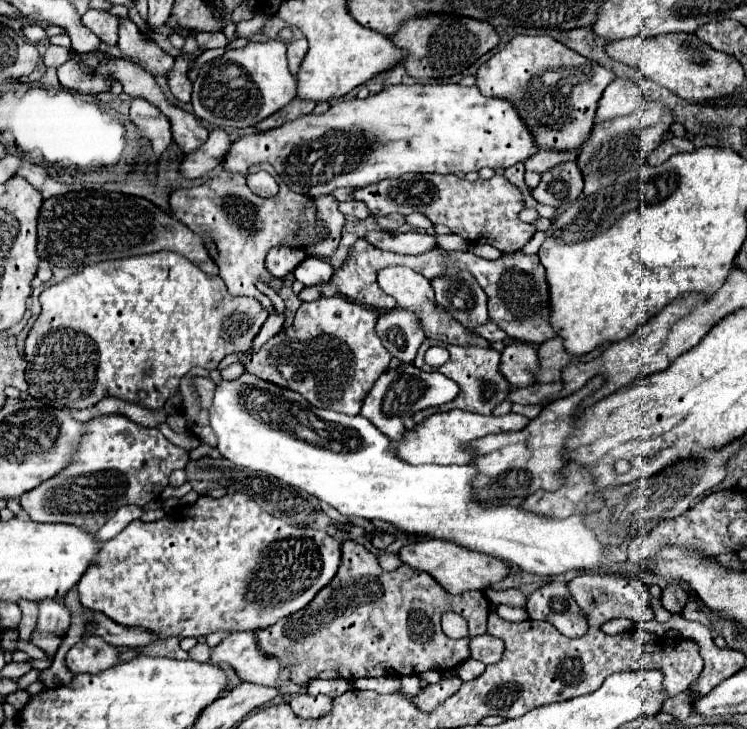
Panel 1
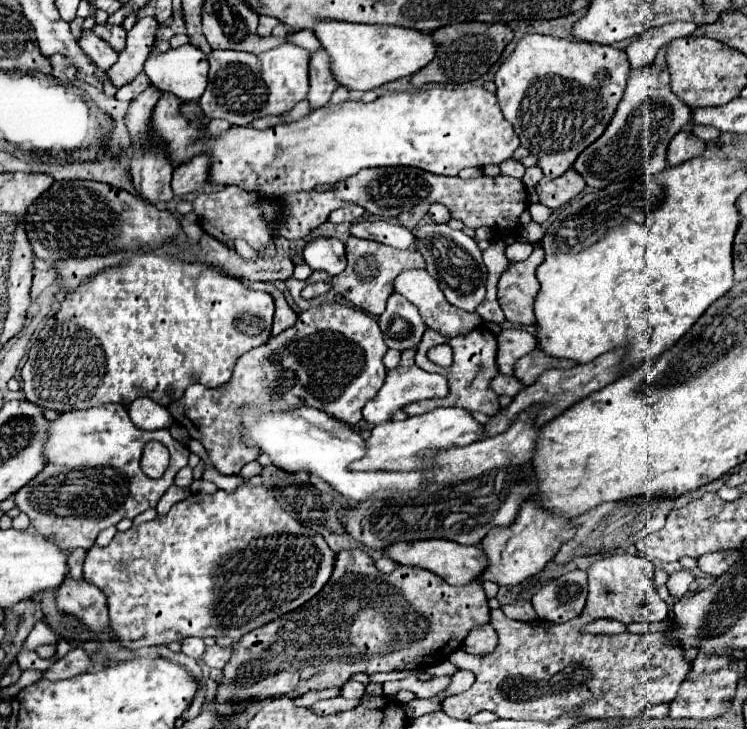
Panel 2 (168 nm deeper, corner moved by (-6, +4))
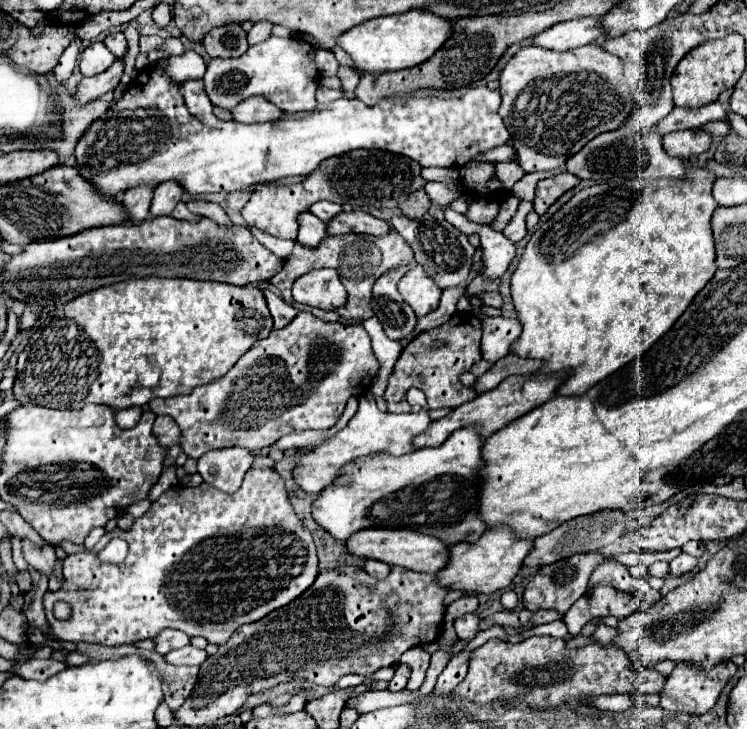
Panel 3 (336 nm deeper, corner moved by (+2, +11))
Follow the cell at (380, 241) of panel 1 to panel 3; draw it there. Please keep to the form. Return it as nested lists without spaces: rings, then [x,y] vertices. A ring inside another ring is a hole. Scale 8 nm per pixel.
[[[342,212],[328,222],[328,234],[372,234],[372,236],[386,236],[392,232],[392,226],[380,218],[374,218],[366,212]]]

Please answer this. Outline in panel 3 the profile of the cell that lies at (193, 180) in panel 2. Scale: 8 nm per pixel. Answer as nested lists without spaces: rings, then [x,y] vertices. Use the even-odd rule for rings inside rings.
[[[174,180],[158,184],[156,192],[154,192],[154,198],[152,198],[150,214],[152,216],[166,216],[166,214],[170,214],[174,210],[174,206],[178,204],[178,200],[182,198],[182,192],[184,192],[184,188],[178,182],[174,182]]]

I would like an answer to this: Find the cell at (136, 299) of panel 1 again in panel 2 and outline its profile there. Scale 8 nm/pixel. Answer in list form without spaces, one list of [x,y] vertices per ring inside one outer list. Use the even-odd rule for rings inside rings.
[[[134,253],[128,263],[100,271],[66,297],[54,325],[46,325],[30,347],[28,361],[22,367],[22,391],[30,403],[58,413],[104,403],[128,407],[138,397],[148,397],[166,407],[178,401],[192,383],[224,385],[236,359],[270,339],[272,317],[274,299],[268,293],[248,289],[238,279],[230,279],[204,263],[180,263],[166,253]]]

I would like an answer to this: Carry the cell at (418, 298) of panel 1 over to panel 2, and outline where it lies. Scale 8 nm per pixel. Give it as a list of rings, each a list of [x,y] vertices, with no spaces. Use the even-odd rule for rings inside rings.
[[[410,269],[410,271],[404,271],[396,277],[394,281],[394,291],[404,295],[410,303],[414,303],[424,319],[424,323],[430,327],[430,329],[436,329],[440,331],[442,335],[446,337],[456,337],[456,335],[466,335],[470,333],[472,329],[476,329],[480,323],[482,323],[482,317],[478,313],[468,313],[468,311],[462,311],[454,305],[450,305],[446,299],[444,299],[444,293],[440,291],[438,283],[428,275],[426,269]]]

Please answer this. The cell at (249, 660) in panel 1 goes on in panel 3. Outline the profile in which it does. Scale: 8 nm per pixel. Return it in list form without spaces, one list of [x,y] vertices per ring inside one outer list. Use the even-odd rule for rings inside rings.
[[[188,644],[188,646],[180,648],[180,650],[168,652],[168,654],[166,654],[166,660],[168,660],[170,664],[196,664],[196,666],[200,666],[202,662],[208,660],[208,652],[206,652],[206,650],[200,650],[200,648],[196,648],[196,646],[192,646],[192,644]]]

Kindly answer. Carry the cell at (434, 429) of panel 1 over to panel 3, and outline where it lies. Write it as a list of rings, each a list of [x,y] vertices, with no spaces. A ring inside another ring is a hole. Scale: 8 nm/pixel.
[[[368,392],[360,398],[360,408],[352,416],[352,420],[346,424],[344,430],[340,430],[336,436],[332,436],[324,444],[316,446],[312,452],[298,458],[296,468],[294,468],[294,478],[300,484],[300,488],[304,488],[306,492],[316,492],[318,494],[322,488],[330,486],[340,476],[342,468],[348,462],[354,462],[360,456],[376,454],[376,452],[408,454],[412,450],[416,450],[414,448],[414,438],[420,436],[422,432],[426,432],[430,424],[432,424],[432,418],[428,416],[426,410],[422,410],[418,414],[412,414],[412,412],[408,412],[408,414],[380,412],[376,408],[376,402],[374,402],[372,394]]]

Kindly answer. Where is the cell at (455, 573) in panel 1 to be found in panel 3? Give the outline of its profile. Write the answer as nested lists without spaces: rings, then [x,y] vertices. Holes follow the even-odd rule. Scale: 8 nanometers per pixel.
[[[370,528],[368,532],[360,532],[352,536],[352,540],[346,540],[346,544],[348,544],[348,552],[354,552],[356,556],[374,558],[390,566],[398,564],[398,566],[404,566],[416,572],[426,572],[426,574],[438,574],[442,568],[446,568],[450,560],[448,544],[444,544],[442,540],[436,540],[434,536],[426,536],[422,532],[408,532],[408,530],[388,532],[382,528]]]

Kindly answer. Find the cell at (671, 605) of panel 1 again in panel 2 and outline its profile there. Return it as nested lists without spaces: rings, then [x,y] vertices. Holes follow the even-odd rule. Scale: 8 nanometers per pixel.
[[[682,569],[682,571],[670,573],[666,587],[668,587],[668,591],[670,591],[670,595],[672,595],[672,597],[680,599],[680,597],[684,597],[684,595],[688,593],[688,587],[690,587],[690,583],[692,583],[692,581],[694,581],[694,575],[692,575],[690,571]]]

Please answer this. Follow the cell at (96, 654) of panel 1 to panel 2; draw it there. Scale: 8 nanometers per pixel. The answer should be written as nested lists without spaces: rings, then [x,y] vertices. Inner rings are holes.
[[[72,649],[72,651],[68,651],[66,657],[62,657],[50,669],[44,671],[44,679],[48,679],[48,681],[70,679],[70,677],[84,673],[88,669],[88,665],[90,665],[88,653],[84,649]]]

